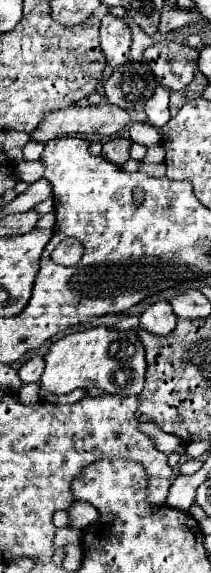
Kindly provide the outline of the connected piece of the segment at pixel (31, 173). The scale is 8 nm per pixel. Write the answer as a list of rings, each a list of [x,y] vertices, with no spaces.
[[[22,161],[22,163],[16,165],[16,171],[18,171],[18,175],[20,175],[22,181],[34,183],[34,181],[42,179],[44,167],[42,167],[42,161]]]

